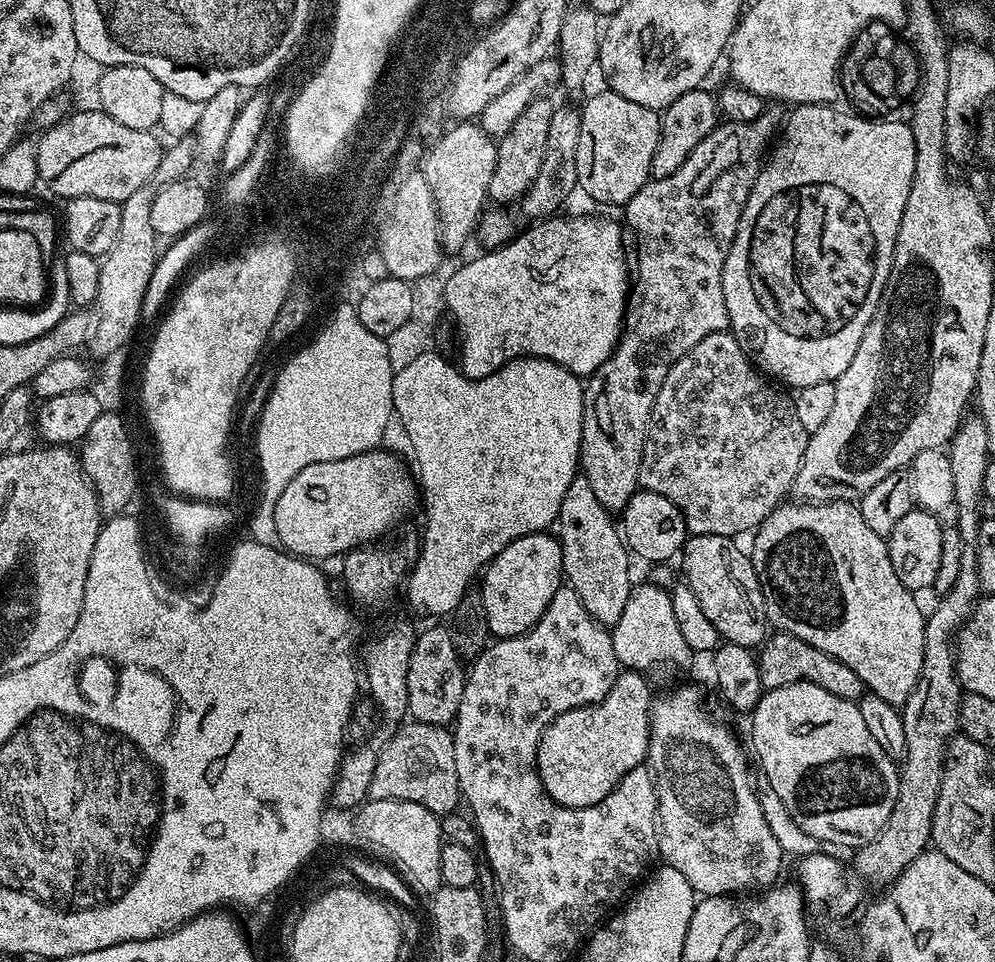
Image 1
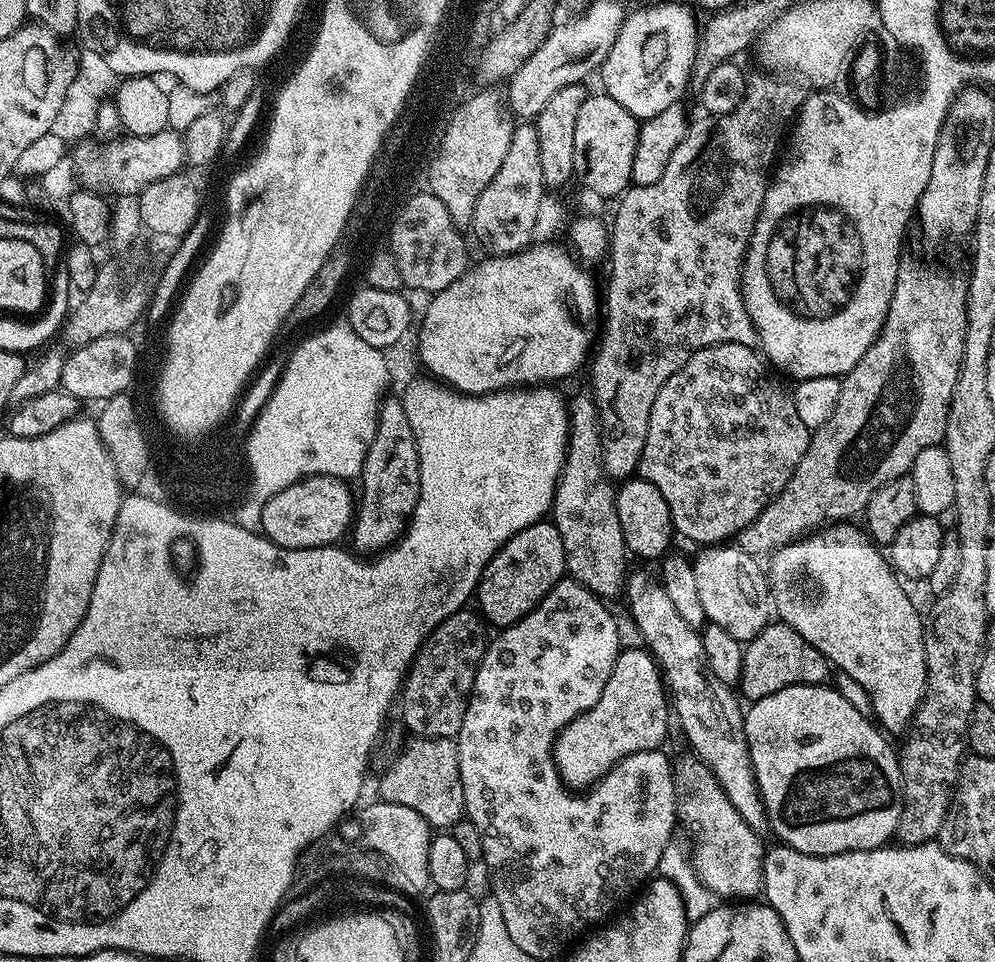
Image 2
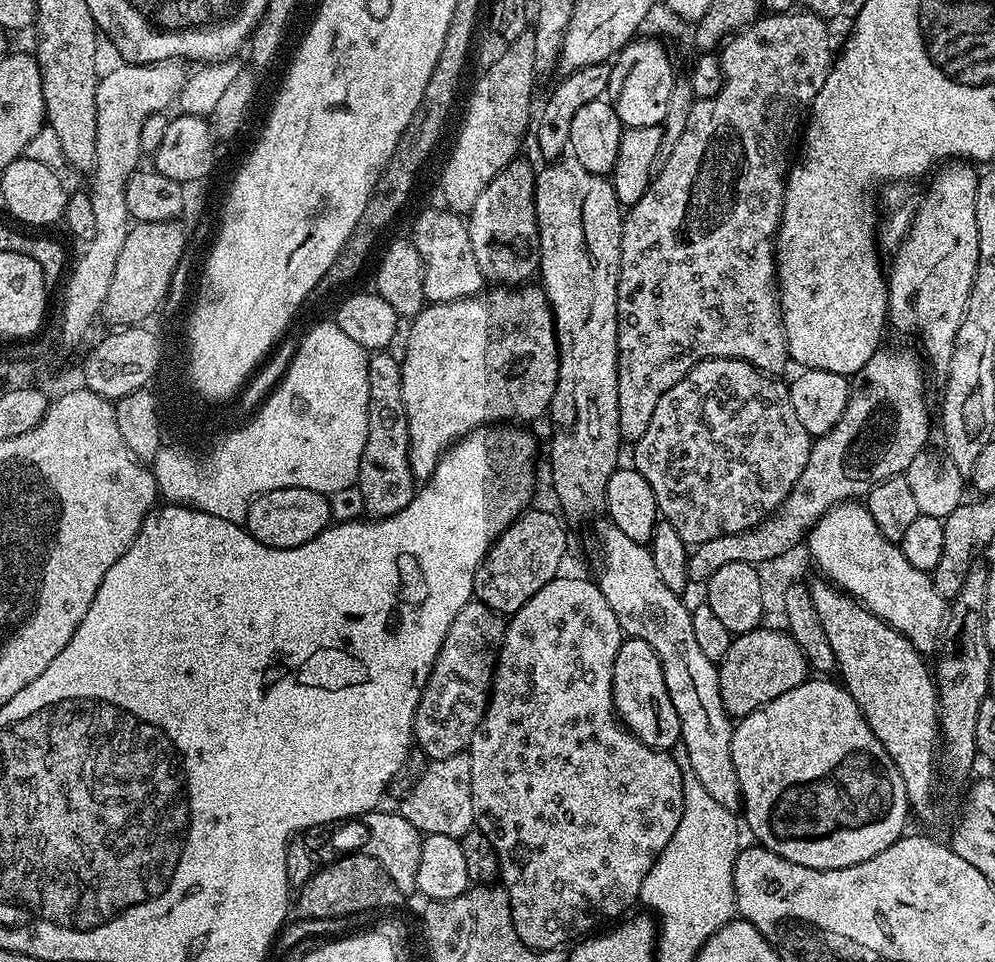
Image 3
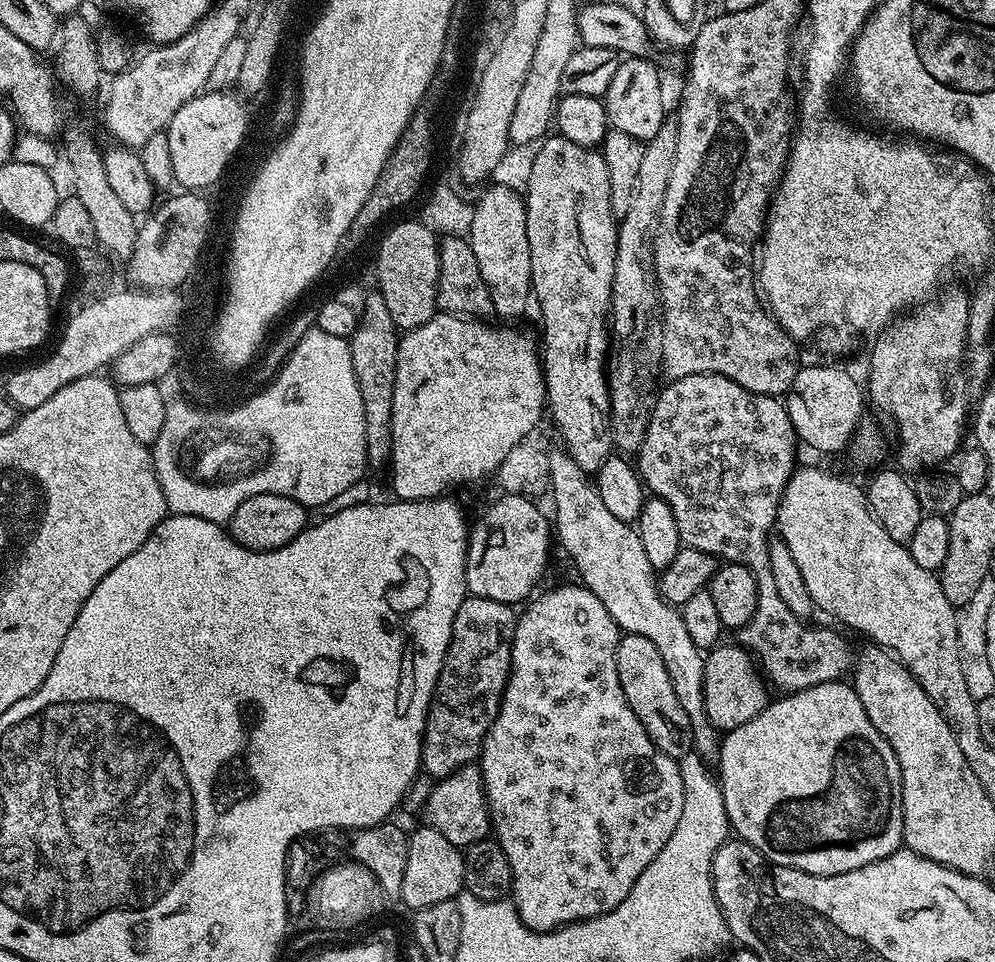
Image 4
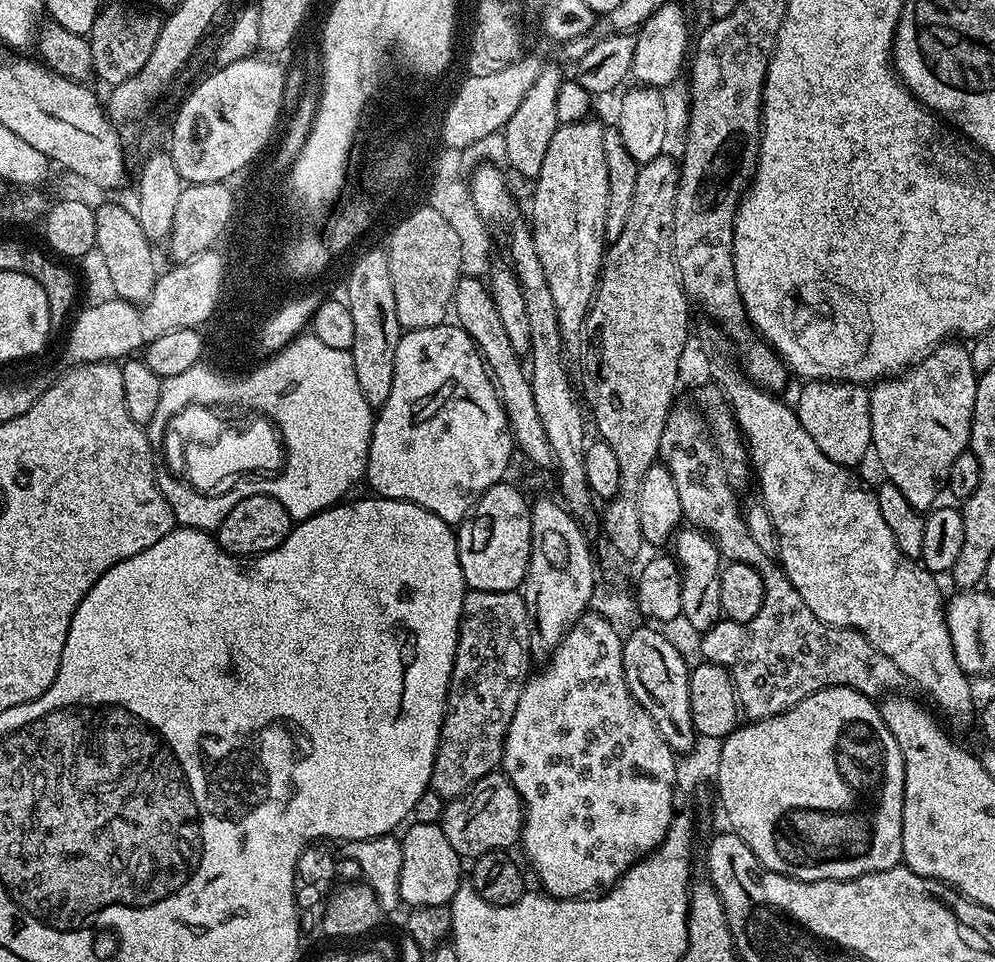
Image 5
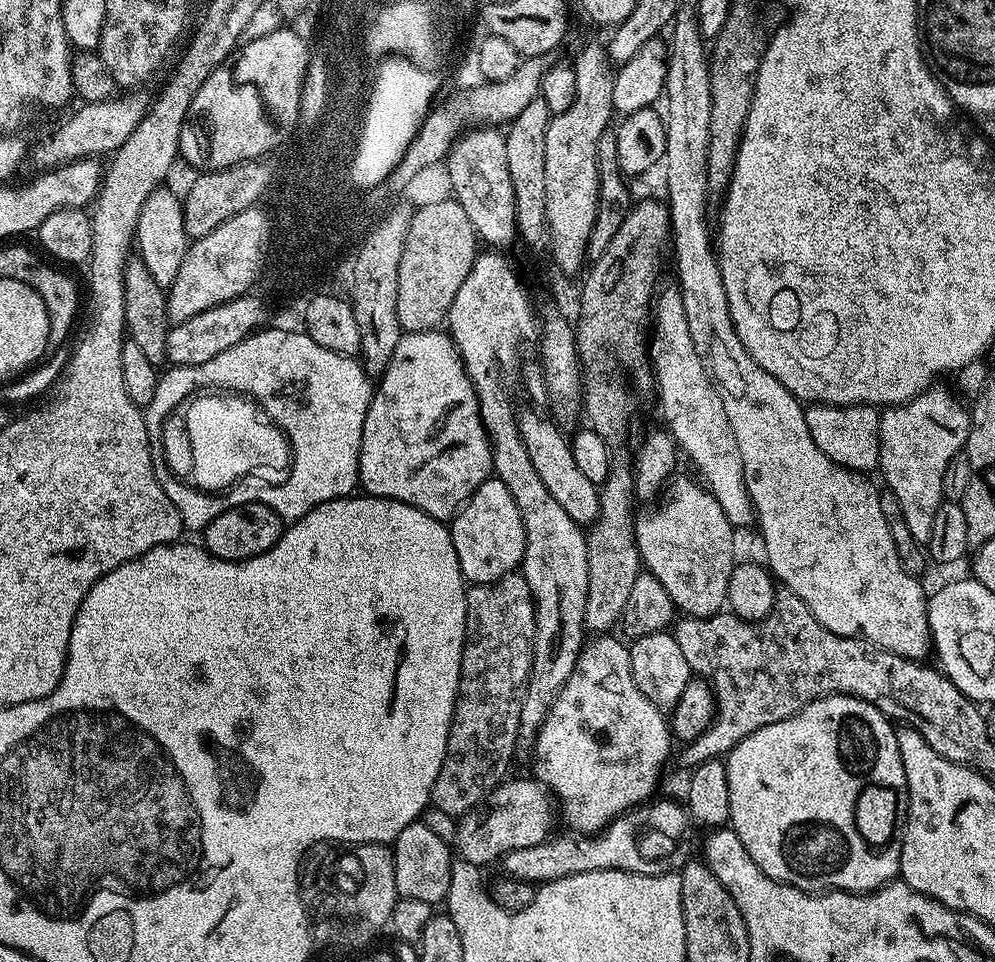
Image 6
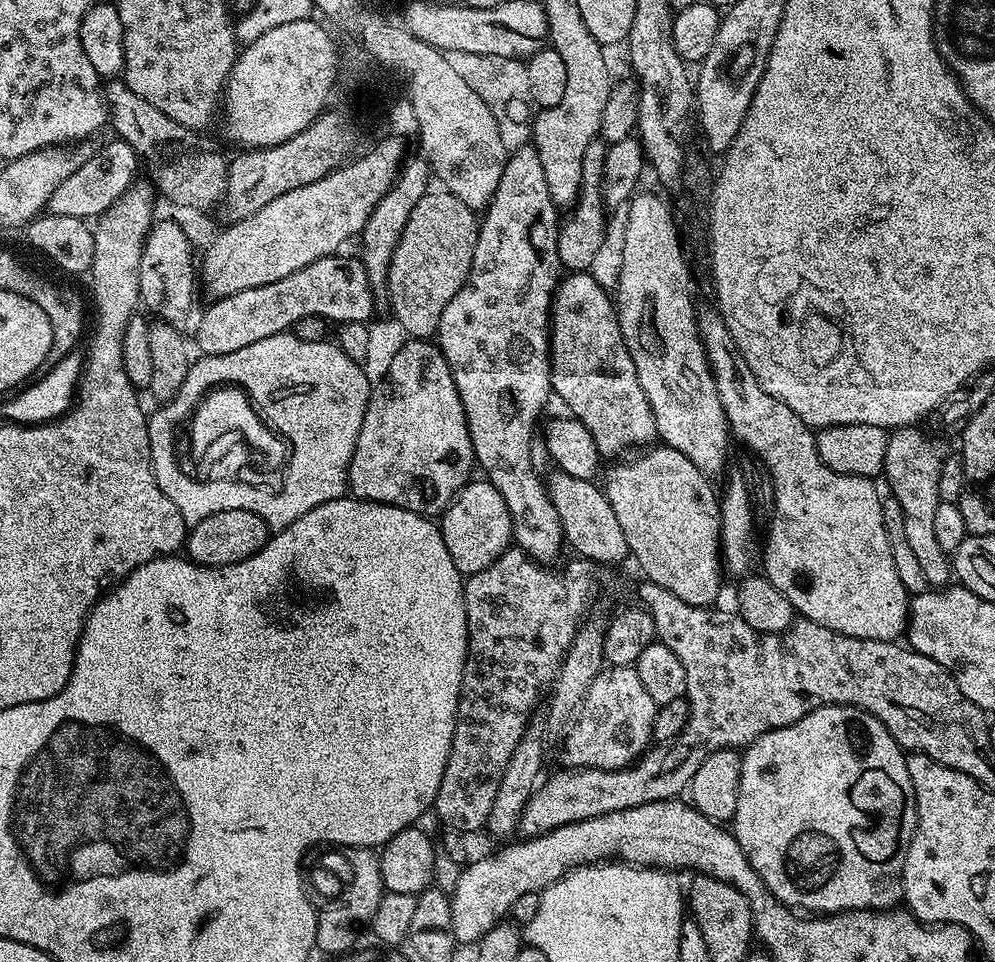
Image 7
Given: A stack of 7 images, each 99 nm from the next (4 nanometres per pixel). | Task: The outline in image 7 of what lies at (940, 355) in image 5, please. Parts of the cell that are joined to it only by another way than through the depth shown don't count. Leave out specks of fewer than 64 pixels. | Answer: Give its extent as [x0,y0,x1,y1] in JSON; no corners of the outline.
[882,426,954,590]

